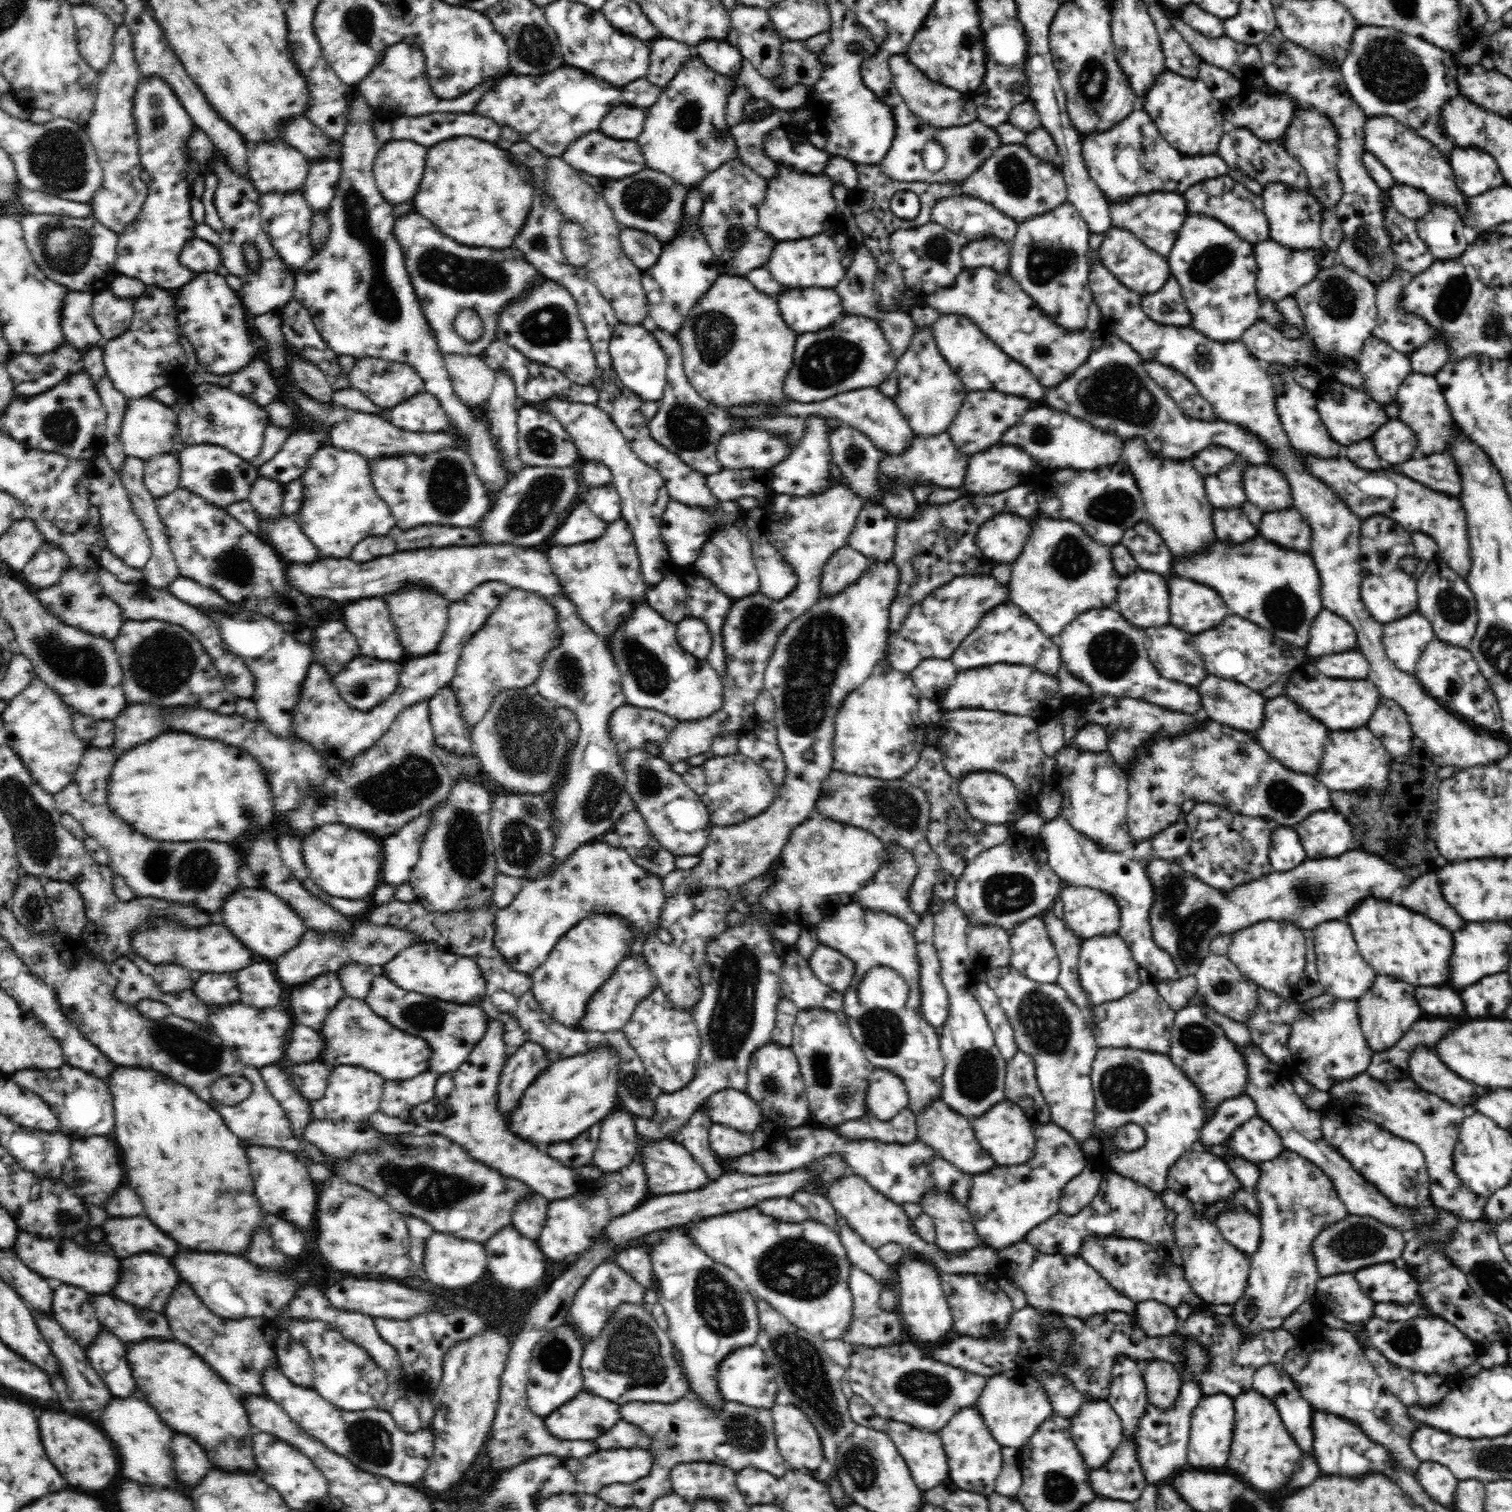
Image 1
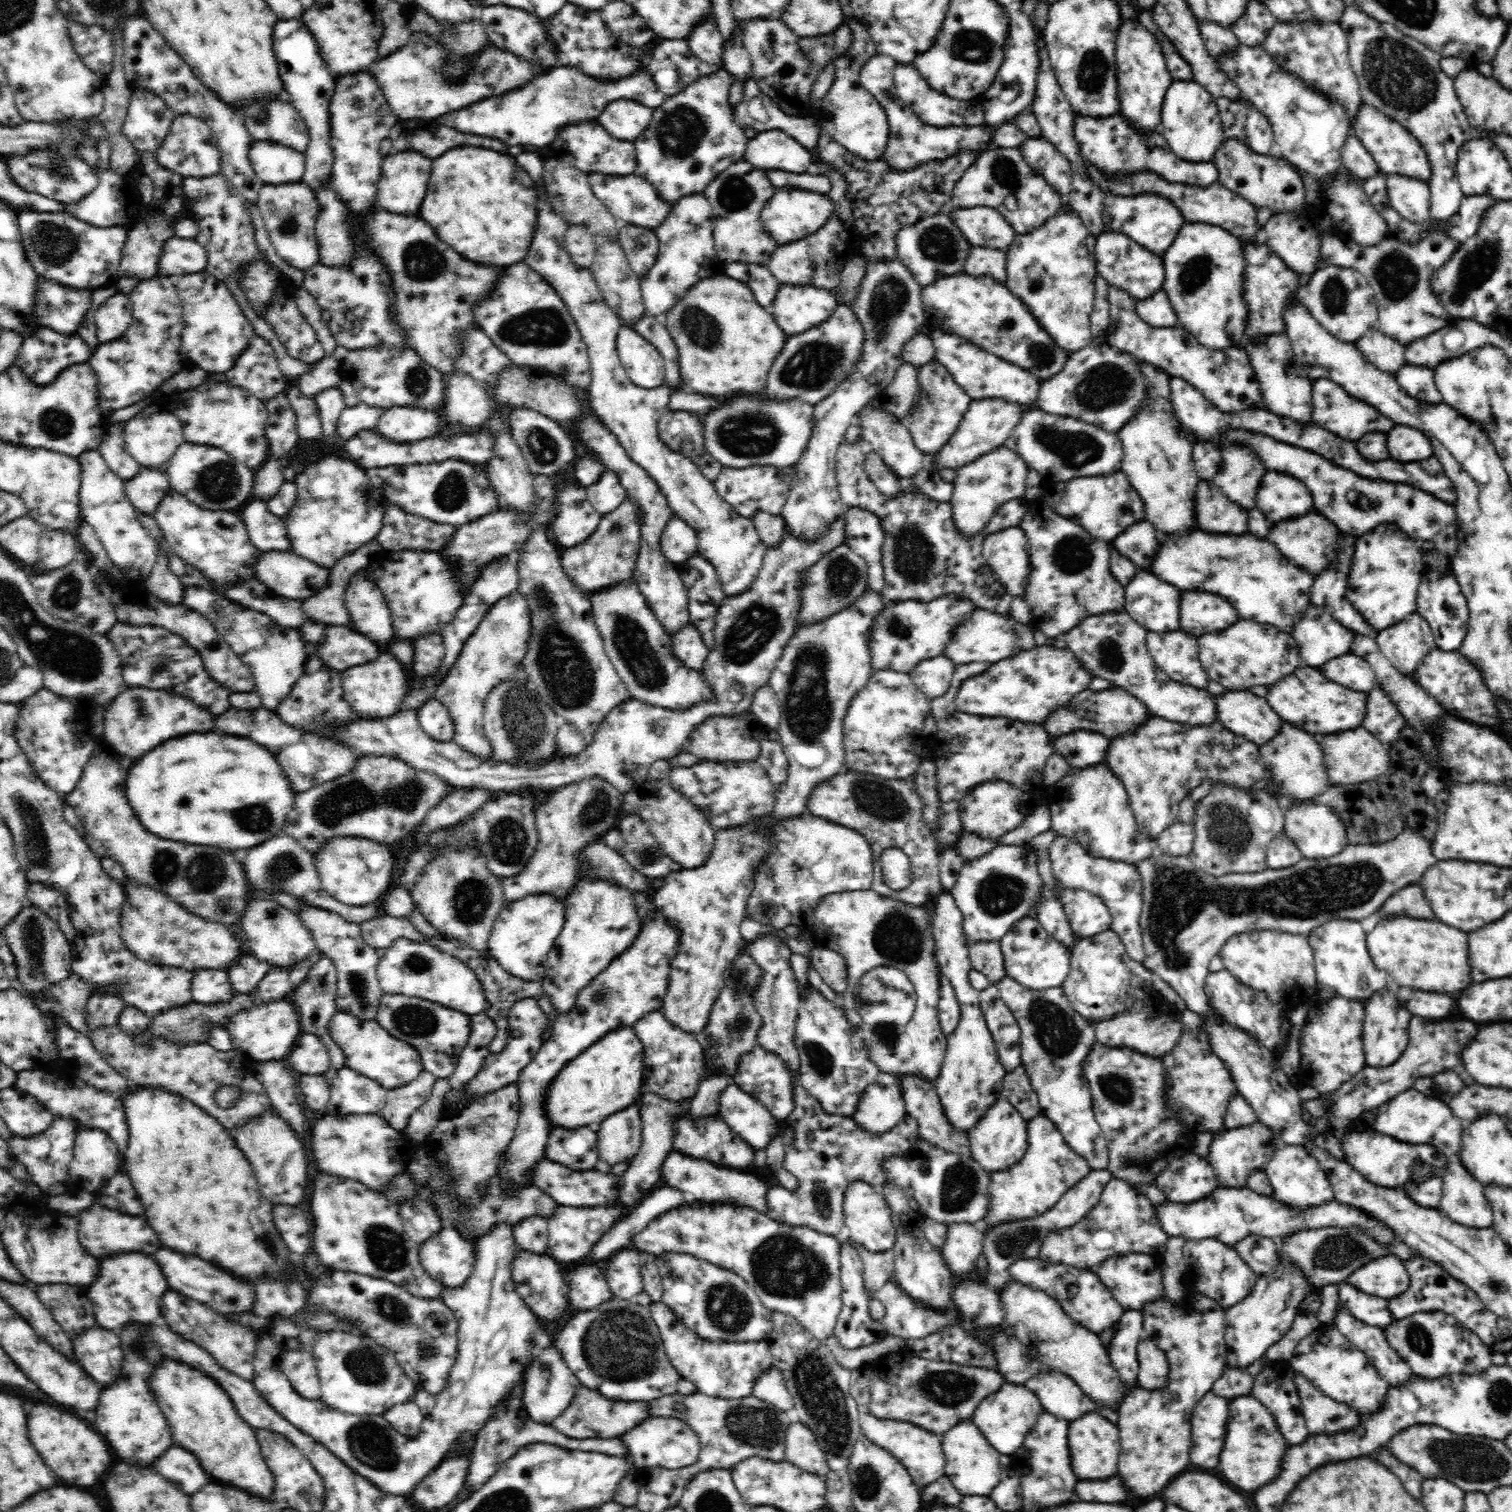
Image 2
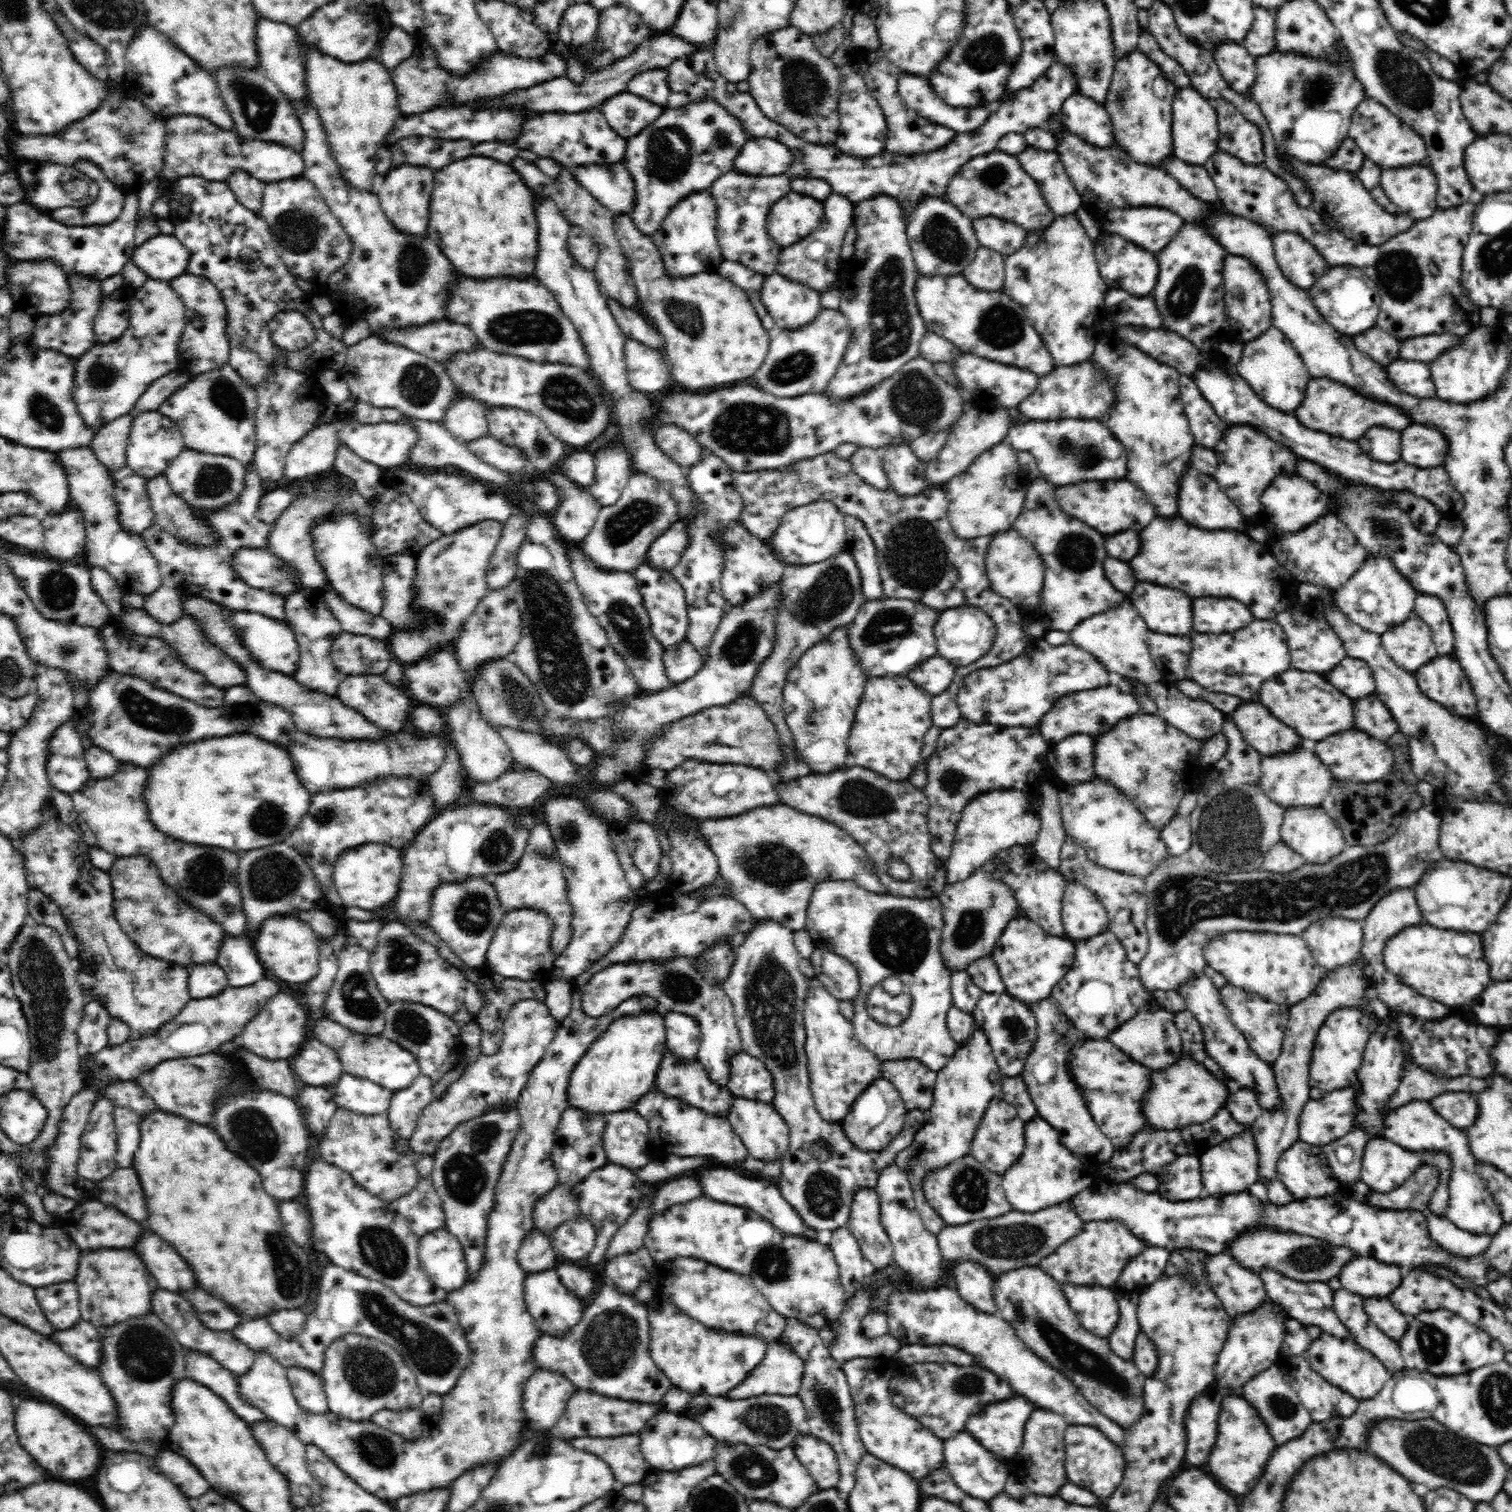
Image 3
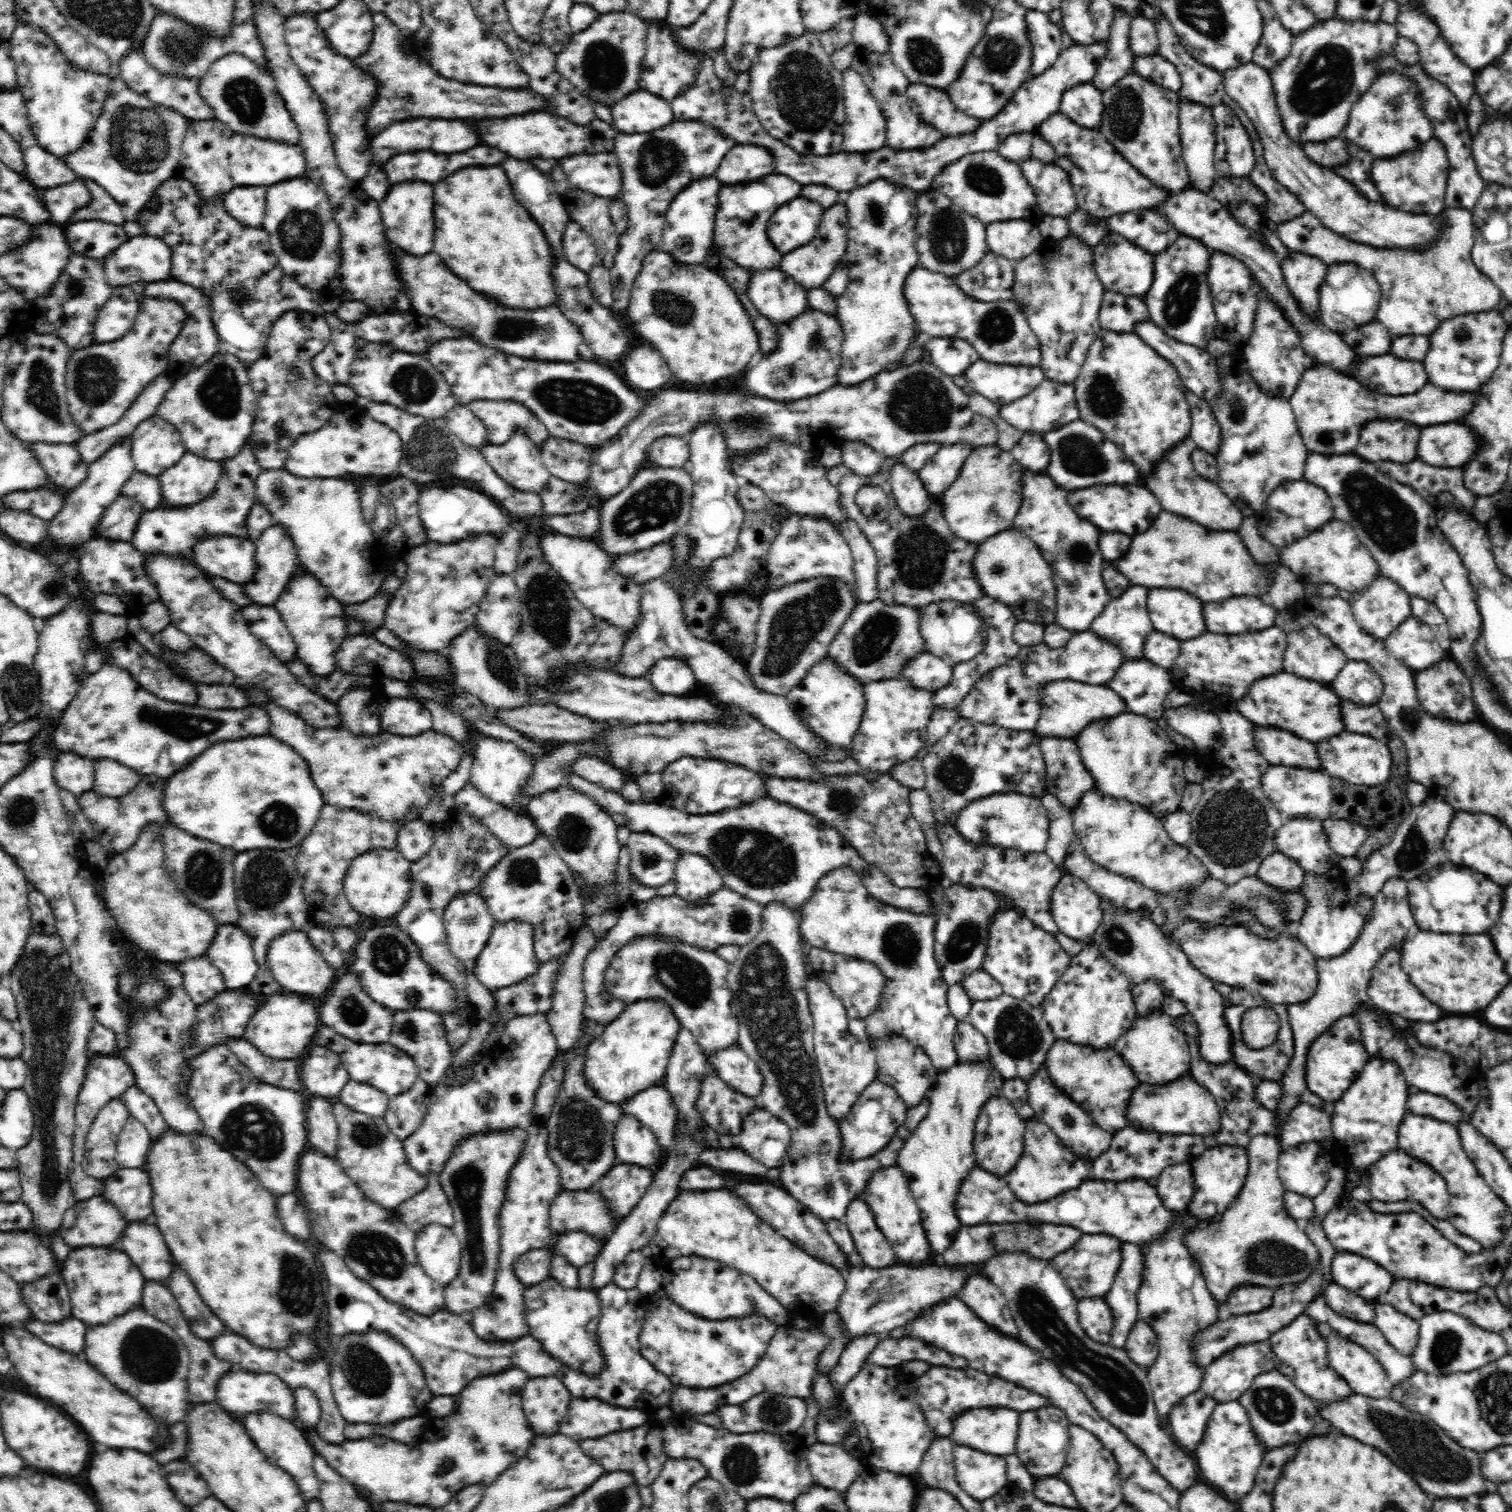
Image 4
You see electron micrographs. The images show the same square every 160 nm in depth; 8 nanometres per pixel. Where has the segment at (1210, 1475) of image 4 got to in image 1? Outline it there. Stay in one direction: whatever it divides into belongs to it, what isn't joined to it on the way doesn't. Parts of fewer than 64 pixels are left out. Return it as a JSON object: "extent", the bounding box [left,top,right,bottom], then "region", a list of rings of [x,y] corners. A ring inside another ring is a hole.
{"extent":[1226,1388,1302,1492],"region":[[[1252,1388],[1244,1394],[1233,1397],[1233,1406],[1235,1430],[1226,1468],[1232,1470],[1232,1475],[1240,1476],[1239,1480],[1246,1480],[1254,1488],[1268,1492],[1282,1490],[1290,1474],[1298,1468],[1298,1462],[1302,1460],[1302,1450],[1288,1434],[1277,1408],[1258,1391]]]}

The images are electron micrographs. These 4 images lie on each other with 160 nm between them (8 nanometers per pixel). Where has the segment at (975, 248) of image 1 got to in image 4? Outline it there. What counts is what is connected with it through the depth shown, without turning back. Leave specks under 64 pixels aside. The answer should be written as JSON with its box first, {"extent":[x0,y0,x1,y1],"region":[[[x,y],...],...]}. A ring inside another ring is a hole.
{"extent":[955,251,1017,302],"region":[[[989,251],[986,256],[974,268],[965,270],[955,277],[956,285],[964,295],[980,302],[996,302],[1011,299],[1010,288],[1015,281],[1015,270],[1017,261],[1001,257],[999,254]]]}

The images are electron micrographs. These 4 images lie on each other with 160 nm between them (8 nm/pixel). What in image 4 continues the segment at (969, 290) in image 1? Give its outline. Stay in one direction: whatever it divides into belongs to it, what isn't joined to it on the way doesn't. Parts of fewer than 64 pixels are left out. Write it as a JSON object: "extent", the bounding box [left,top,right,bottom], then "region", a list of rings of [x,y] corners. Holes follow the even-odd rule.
{"extent":[903,266,1039,366],"region":[[[920,266],[906,277],[903,293],[917,330],[929,338],[962,338],[976,349],[980,359],[994,364],[1039,366],[1038,337],[1030,328],[1024,311],[1011,299],[976,301],[960,291],[955,277]]]}

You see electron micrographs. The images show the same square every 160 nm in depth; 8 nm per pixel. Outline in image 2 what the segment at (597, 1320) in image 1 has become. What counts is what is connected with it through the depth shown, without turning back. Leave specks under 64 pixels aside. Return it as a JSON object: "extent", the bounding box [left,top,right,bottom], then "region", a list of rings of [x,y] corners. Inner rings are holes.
{"extent":[565,1264,613,1311],"region":[[[601,1264],[580,1265],[568,1272],[565,1281],[573,1311],[592,1310],[613,1297]]]}

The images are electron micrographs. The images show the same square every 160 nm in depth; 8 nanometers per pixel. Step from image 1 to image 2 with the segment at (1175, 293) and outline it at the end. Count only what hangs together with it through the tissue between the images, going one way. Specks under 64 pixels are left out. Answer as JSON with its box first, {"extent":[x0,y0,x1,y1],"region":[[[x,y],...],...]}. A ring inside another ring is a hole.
{"extent":[1135,290,1177,328],"region":[[[1162,290],[1148,298],[1137,299],[1135,309],[1140,319],[1156,328],[1177,326],[1176,313]]]}

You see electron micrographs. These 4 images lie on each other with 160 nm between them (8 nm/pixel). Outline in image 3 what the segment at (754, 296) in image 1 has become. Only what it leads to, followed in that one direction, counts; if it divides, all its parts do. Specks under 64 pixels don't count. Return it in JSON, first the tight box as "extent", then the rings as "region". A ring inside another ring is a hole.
{"extent":[612,213,769,390],"region":[[[616,213],[612,223],[615,242],[623,250],[631,265],[630,276],[636,285],[637,312],[648,319],[662,339],[662,353],[671,368],[671,378],[690,390],[730,386],[752,378],[764,362],[769,350],[769,334],[760,323],[748,295],[719,274],[700,272],[692,276],[676,277],[667,273],[661,252],[650,237],[636,229],[630,214]]]}

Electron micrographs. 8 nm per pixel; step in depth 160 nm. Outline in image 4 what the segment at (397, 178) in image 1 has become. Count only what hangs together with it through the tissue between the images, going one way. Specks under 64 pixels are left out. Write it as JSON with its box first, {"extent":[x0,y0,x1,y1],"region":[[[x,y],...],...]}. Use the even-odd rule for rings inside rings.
{"extent":[379,182,434,257],"region":[[[403,182],[389,188],[387,195],[379,202],[381,219],[386,229],[386,237],[396,248],[405,251],[408,256],[417,257],[430,253],[434,248],[434,200],[432,200],[432,186],[424,182]]]}

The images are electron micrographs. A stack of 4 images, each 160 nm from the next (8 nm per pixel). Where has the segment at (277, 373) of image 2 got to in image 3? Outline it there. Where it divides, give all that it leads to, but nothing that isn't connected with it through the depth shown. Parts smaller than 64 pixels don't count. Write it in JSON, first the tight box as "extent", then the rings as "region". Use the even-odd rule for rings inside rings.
{"extent":[166,177,349,386],"region":[[[182,177],[169,181],[169,213],[166,220],[172,223],[172,235],[188,249],[188,266],[184,272],[200,277],[206,277],[220,291],[220,296],[226,305],[226,334],[230,341],[229,363],[248,384],[255,386],[262,382],[270,372],[272,364],[276,362],[278,349],[272,348],[268,322],[275,314],[282,311],[298,311],[307,315],[318,331],[316,343],[307,346],[302,354],[288,354],[285,362],[290,368],[300,369],[302,372],[324,372],[330,369],[340,371],[347,361],[349,346],[340,337],[333,337],[324,331],[323,317],[314,310],[311,297],[313,293],[304,292],[296,283],[293,275],[277,253],[277,243],[269,224],[257,213],[240,205],[228,187],[227,181],[206,181],[202,177]]]}

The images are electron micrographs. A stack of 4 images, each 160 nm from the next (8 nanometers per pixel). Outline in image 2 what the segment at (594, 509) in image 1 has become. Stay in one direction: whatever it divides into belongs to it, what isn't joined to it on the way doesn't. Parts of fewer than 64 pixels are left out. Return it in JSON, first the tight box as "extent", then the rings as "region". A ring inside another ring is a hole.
{"extent":[585,468,626,515],"region":[[[606,468],[600,479],[586,487],[585,492],[594,509],[602,515],[618,508],[626,497],[626,490],[622,487],[616,473]]]}

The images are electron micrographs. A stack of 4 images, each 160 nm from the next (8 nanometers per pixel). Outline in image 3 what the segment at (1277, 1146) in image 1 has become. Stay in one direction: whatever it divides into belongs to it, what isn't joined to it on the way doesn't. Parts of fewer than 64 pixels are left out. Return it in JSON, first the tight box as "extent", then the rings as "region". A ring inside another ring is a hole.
{"extent":[1200,1131,1258,1199],"region":[[[1244,1131],[1238,1137],[1209,1148],[1200,1157],[1200,1172],[1203,1186],[1202,1199],[1206,1197],[1219,1199],[1229,1194],[1248,1192],[1258,1178],[1258,1155],[1256,1155],[1256,1141],[1252,1131]]]}

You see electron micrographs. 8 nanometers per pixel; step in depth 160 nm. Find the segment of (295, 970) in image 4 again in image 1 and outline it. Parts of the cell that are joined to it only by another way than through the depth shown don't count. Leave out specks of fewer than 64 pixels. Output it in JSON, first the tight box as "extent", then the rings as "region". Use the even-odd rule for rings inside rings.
{"extent":[220,888,307,958],"region":[[[240,888],[223,904],[220,922],[229,928],[253,954],[260,954],[264,958],[282,958],[292,948],[300,945],[307,927],[288,903],[267,889]]]}

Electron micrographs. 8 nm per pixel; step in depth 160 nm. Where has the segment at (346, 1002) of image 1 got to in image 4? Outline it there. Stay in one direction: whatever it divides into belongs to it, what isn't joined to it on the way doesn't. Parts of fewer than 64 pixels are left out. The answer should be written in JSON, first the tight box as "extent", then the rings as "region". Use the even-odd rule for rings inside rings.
{"extent":[316,1026,419,1097],"region":[[[319,1026],[316,1042],[324,1048],[330,1048],[338,1054],[342,1065],[350,1072],[350,1079],[359,1083],[366,1083],[386,1093],[389,1097],[395,1097],[404,1091],[410,1090],[419,1079],[416,1064],[409,1058],[409,1054],[403,1050],[388,1044],[356,1044],[328,1026]]]}

